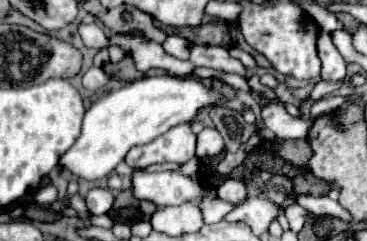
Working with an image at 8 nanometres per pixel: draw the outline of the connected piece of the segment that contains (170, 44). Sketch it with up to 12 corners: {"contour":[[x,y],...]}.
{"contour":[[178,35],[162,43],[168,55],[186,61],[190,43]]}

